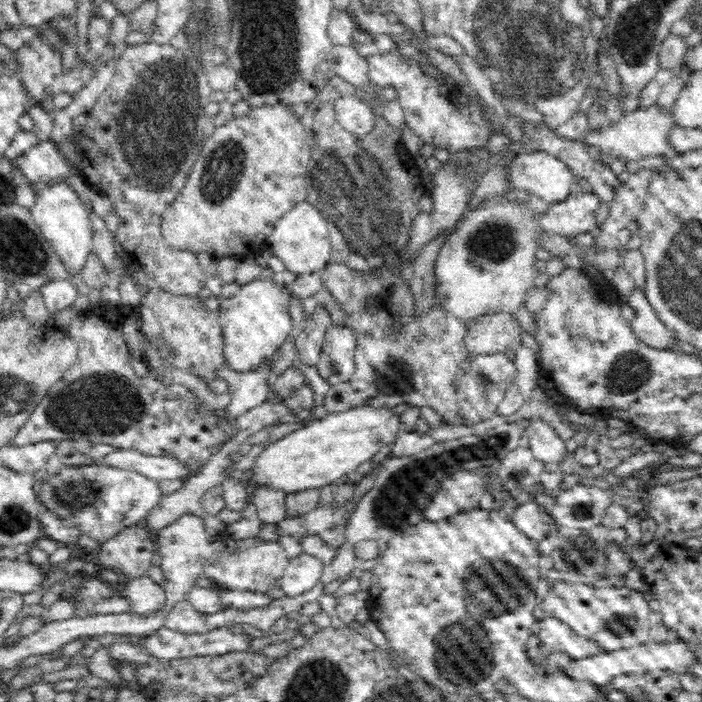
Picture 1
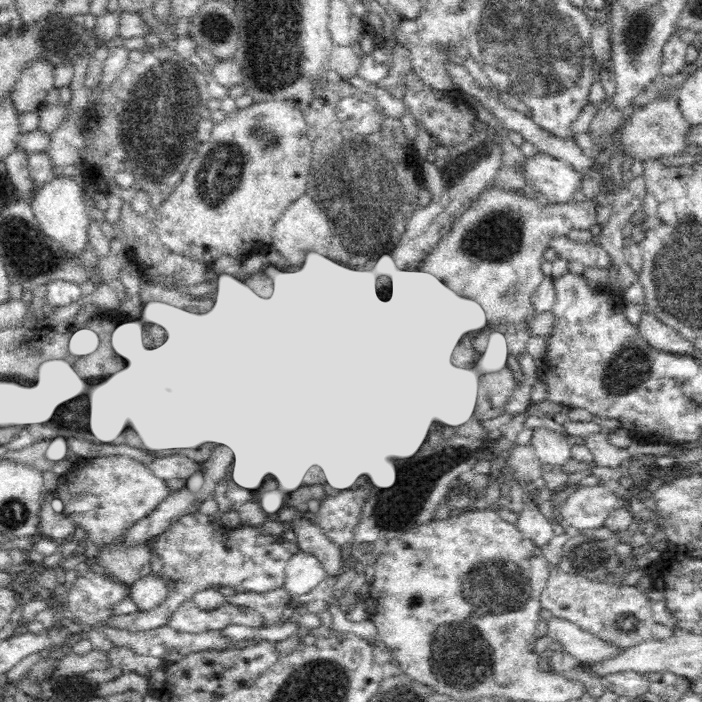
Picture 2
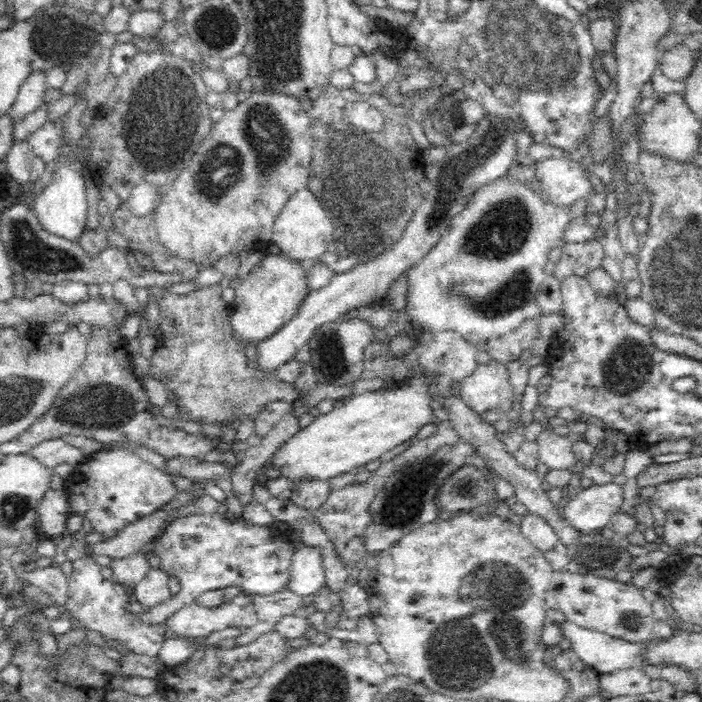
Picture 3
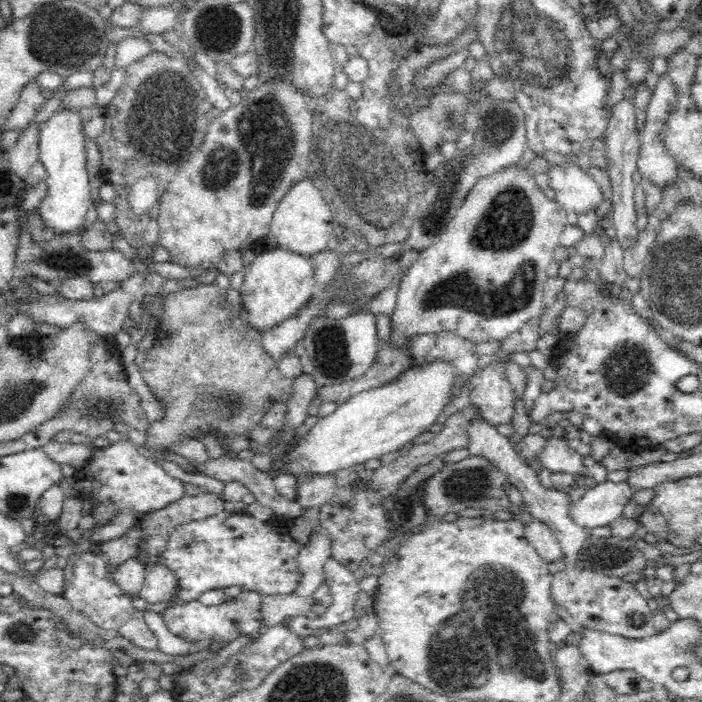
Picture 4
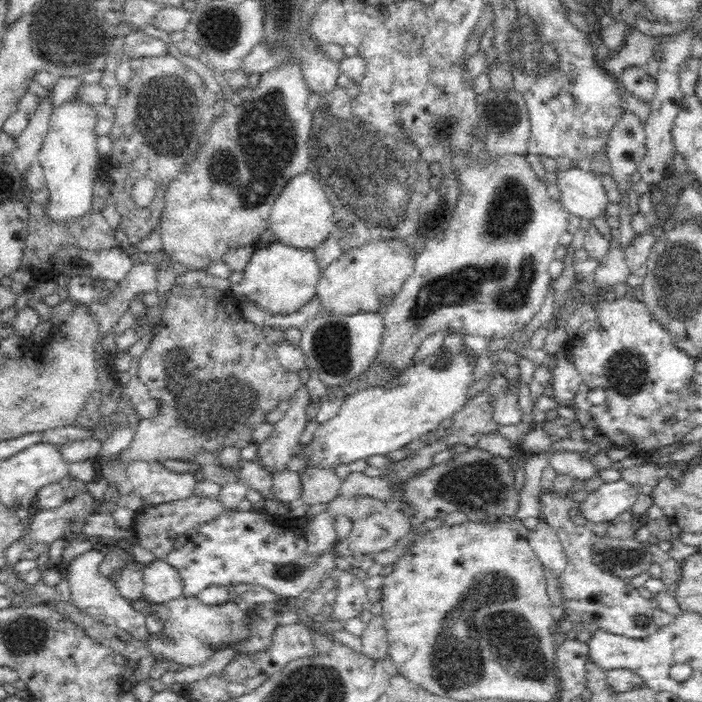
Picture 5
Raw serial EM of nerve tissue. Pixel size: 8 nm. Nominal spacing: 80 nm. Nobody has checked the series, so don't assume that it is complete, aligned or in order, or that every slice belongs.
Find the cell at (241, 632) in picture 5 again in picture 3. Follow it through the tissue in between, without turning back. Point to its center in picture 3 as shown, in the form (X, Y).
(192, 621)

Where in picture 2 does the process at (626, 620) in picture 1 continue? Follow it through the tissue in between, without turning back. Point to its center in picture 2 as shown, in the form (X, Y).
(618, 615)

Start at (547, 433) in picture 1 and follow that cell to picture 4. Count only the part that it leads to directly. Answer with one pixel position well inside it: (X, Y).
(556, 456)

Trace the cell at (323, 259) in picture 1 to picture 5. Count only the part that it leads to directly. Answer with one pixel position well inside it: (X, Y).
(303, 217)

